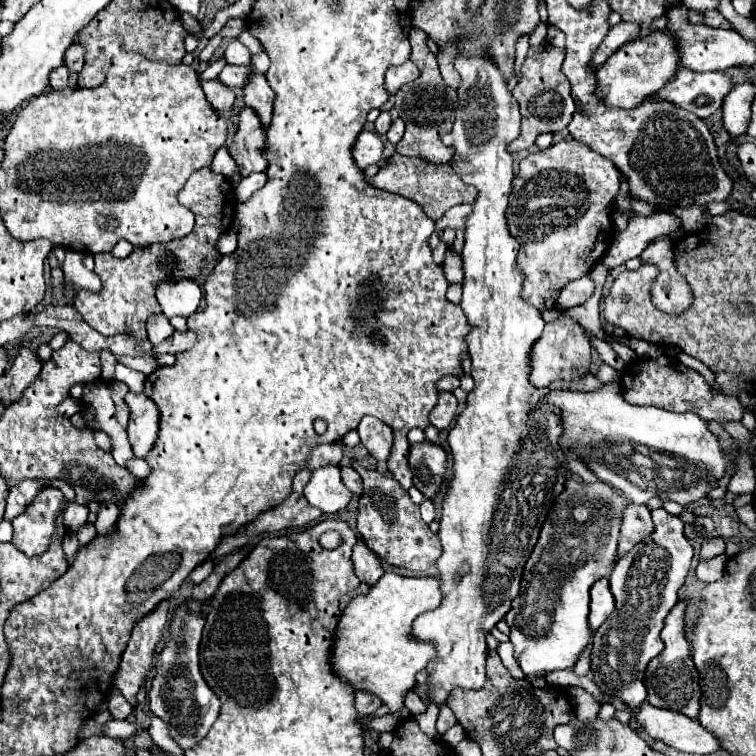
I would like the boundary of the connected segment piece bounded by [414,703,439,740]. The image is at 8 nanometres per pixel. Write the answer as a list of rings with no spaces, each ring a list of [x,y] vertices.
[[[429,703],[427,712],[423,714],[414,715],[415,720],[419,724],[422,732],[433,740],[438,740],[439,736],[436,730],[436,721],[439,713],[439,707],[434,703]]]

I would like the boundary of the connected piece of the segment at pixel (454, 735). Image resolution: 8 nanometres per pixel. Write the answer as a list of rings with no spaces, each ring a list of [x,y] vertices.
[[[456,723],[443,735],[443,739],[452,747],[455,747],[465,737],[465,732],[459,723]]]

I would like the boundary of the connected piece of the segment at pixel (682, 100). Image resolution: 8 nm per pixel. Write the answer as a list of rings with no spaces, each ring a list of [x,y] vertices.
[[[681,68],[675,80],[659,90],[655,98],[683,106],[699,118],[709,118],[721,108],[733,84],[731,76],[723,72],[691,72],[689,68]]]

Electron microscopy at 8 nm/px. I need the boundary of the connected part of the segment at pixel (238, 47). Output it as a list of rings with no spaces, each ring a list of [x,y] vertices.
[[[231,40],[225,50],[225,60],[227,60],[227,64],[247,66],[251,62],[251,52],[239,40]]]

